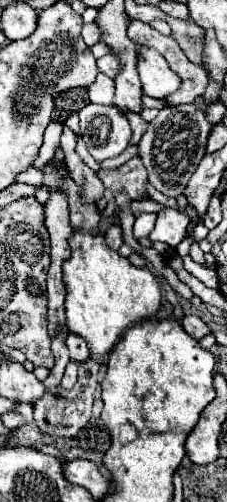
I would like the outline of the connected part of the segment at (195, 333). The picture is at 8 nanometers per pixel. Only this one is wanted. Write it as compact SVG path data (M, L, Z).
M183 318L181 324L183 324L183 328L185 328L185 330L195 338L195 340L199 340L199 338L211 334L209 326L207 326L201 318Z

